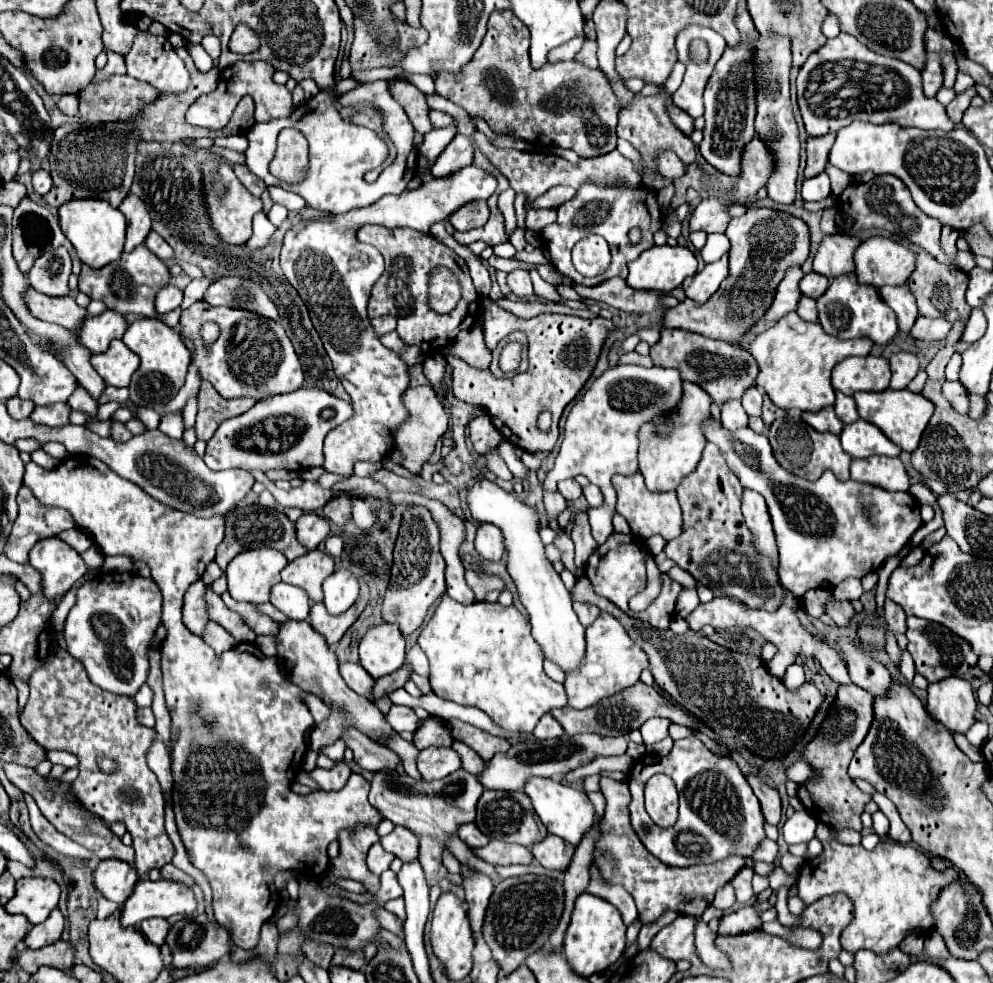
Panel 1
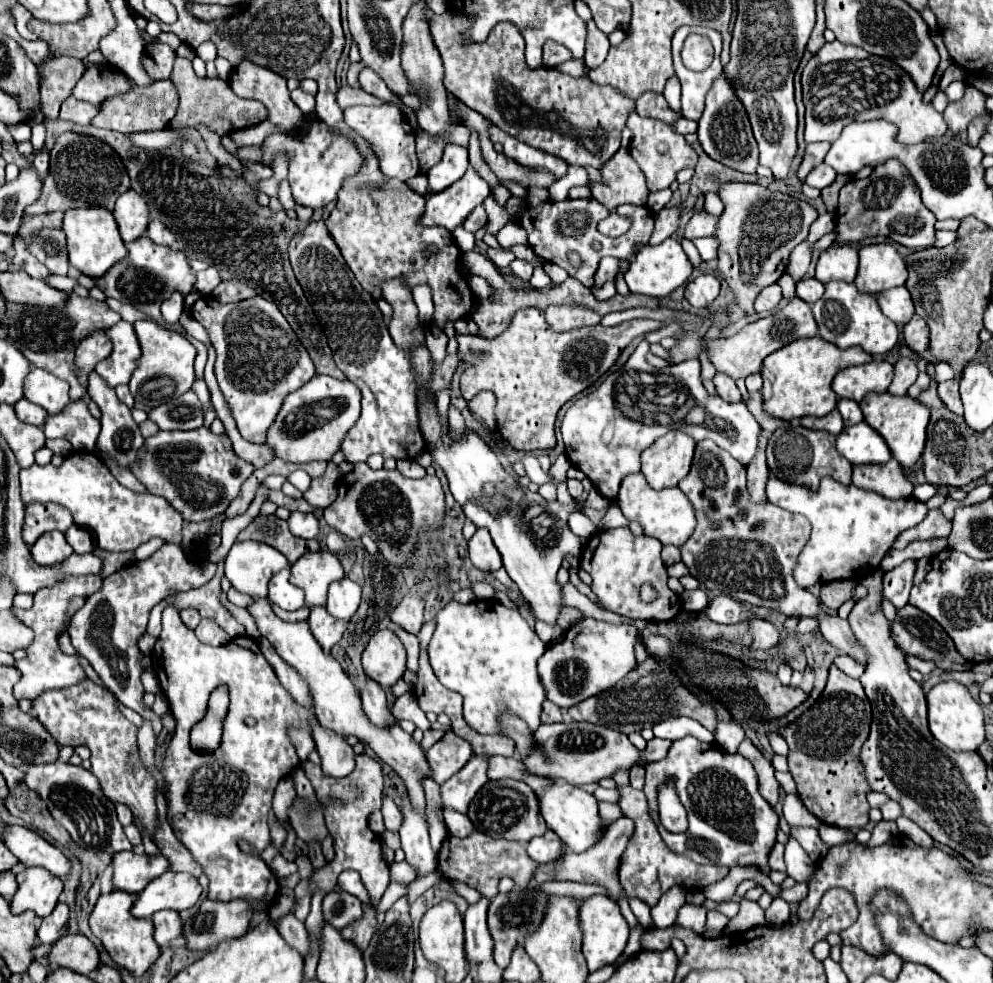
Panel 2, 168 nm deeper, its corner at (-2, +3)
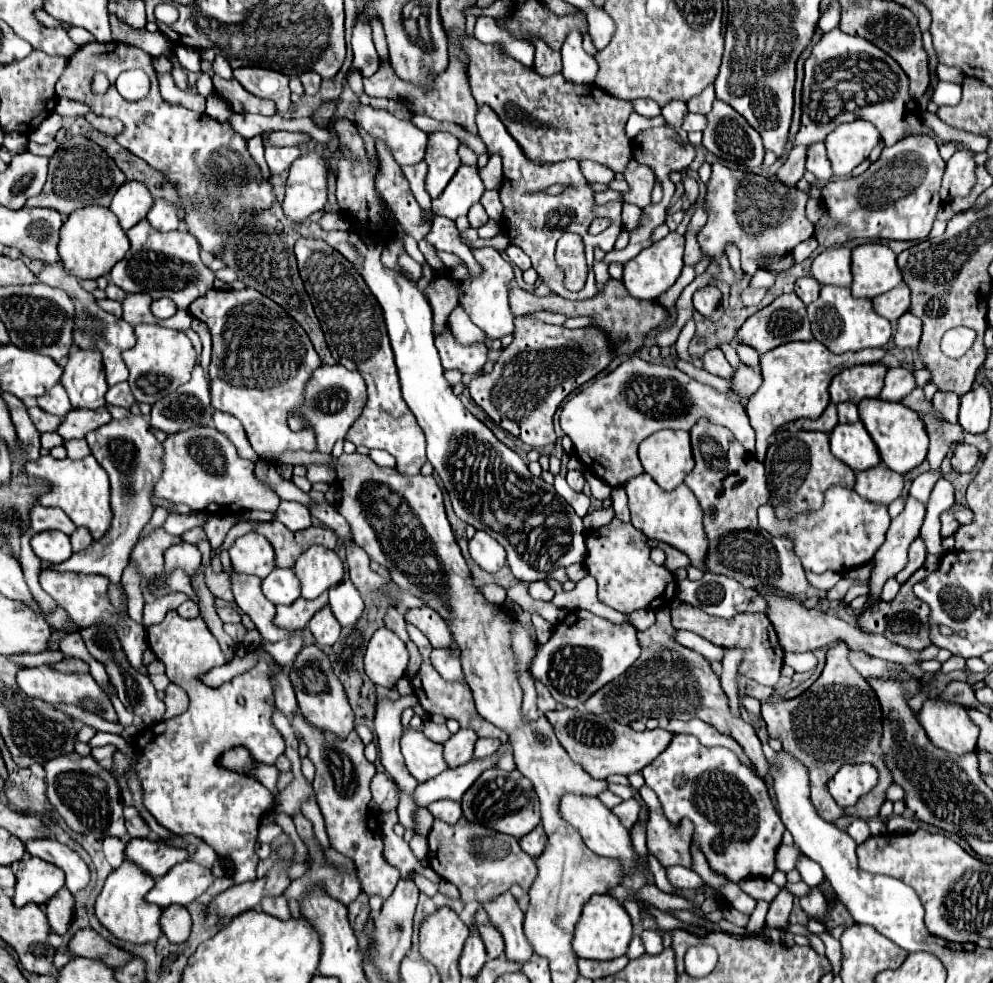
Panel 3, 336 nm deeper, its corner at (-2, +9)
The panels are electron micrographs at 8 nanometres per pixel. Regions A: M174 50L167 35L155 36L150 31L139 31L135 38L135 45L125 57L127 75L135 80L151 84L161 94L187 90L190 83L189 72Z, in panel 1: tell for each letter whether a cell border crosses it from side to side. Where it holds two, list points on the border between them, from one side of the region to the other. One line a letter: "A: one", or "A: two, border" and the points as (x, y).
A: one

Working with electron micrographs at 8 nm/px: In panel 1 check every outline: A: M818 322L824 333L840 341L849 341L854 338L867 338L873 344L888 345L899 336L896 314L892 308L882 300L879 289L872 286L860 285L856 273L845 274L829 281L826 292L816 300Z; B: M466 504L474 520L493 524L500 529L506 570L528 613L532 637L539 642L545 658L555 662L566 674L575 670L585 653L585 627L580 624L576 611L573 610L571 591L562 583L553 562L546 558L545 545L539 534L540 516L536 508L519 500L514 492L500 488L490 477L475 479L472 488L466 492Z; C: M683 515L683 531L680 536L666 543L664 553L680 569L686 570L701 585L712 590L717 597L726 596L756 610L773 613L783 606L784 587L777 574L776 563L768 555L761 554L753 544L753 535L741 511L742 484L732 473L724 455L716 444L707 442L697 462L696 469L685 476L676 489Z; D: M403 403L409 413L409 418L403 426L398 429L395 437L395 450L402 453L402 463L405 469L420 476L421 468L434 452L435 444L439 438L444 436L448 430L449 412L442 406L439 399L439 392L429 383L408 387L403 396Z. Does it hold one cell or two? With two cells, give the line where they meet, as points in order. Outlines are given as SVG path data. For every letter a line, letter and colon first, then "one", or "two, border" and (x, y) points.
A: one
B: one
C: one
D: one

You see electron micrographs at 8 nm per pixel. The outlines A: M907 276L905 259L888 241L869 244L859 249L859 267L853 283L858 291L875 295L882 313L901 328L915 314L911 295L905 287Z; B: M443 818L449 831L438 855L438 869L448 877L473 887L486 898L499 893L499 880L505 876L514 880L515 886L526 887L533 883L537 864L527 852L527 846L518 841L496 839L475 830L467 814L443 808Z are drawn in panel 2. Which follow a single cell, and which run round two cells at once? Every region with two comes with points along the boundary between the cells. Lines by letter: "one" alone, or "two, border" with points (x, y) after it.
A: two, border (904, 285), (892, 286), (875, 295)
B: two, border (474, 829), (466, 836), (449, 836)

